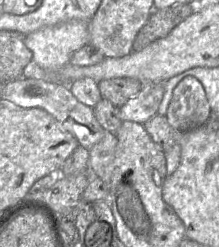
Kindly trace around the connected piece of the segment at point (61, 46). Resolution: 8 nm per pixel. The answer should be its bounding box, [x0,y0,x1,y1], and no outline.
[24,20,90,70]

